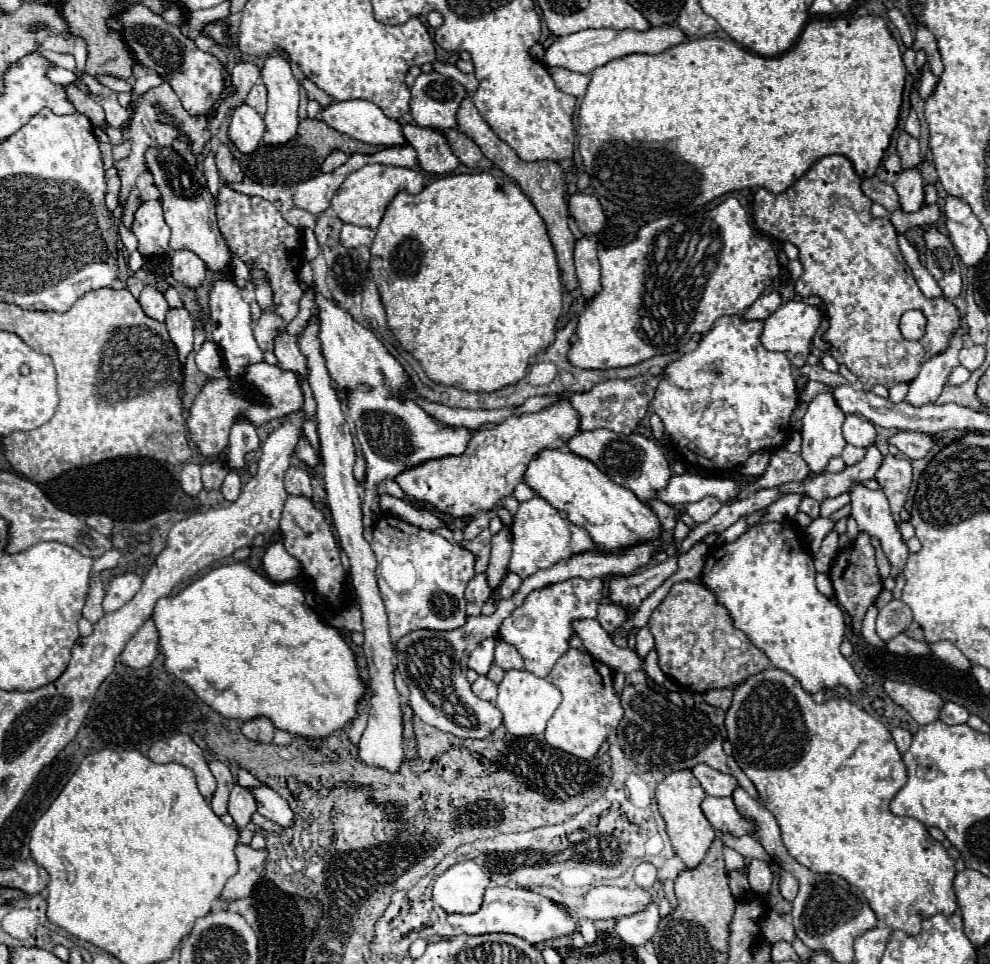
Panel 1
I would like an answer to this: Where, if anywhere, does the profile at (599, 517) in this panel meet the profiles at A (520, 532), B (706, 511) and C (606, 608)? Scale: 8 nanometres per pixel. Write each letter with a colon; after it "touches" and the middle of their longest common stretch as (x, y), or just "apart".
A: touches (584, 529)
B: apart
C: apart

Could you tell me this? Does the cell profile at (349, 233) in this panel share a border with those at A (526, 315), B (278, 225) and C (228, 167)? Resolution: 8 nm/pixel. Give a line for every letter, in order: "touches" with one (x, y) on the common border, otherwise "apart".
A: touches (373, 239)
B: apart
C: apart

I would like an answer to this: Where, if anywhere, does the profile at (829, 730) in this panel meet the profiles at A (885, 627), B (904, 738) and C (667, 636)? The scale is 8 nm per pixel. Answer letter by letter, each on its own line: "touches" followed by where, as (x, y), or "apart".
A: apart
B: touches (895, 743)
C: touches (752, 675)

